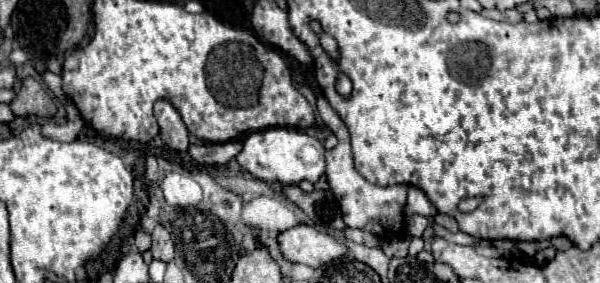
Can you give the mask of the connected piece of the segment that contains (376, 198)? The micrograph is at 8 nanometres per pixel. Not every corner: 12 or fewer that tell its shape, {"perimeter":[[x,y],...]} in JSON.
{"perimeter":[[321,96],[319,116],[339,138],[325,152],[343,222],[401,236],[407,186],[375,186],[355,170],[349,130]]}

